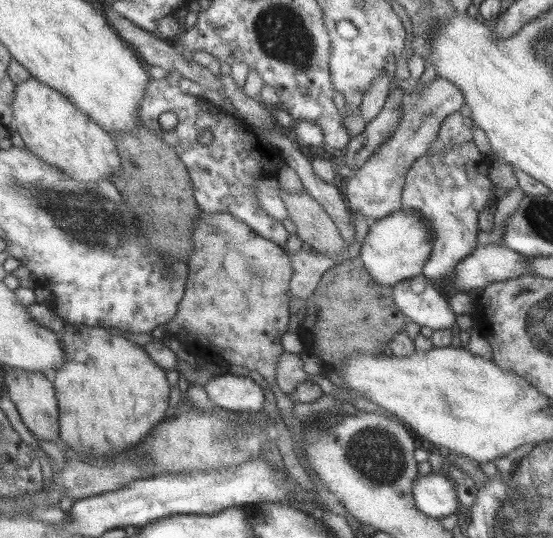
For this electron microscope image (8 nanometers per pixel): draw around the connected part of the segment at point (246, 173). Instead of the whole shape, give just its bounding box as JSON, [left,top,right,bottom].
[139,71,289,247]

